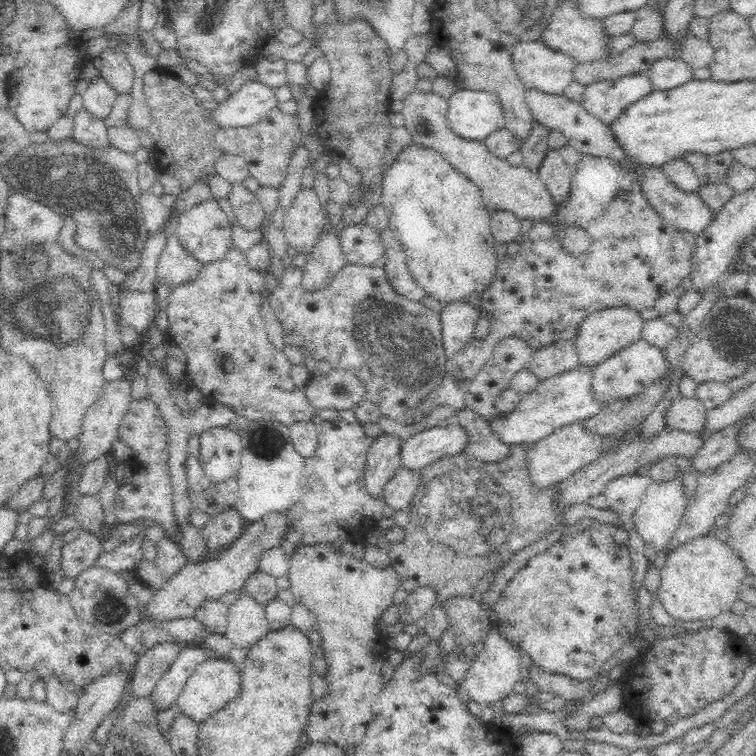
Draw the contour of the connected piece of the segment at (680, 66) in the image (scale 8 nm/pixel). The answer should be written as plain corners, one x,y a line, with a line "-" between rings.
680,57
656,61
648,70
655,89
670,90
694,79
693,69

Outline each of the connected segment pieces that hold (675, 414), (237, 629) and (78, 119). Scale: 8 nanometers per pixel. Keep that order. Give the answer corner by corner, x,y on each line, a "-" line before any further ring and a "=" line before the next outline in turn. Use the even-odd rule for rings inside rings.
678,395
664,413
664,422
674,429
697,433
703,429
707,408
696,398
=
245,594
229,606
228,619
229,626
224,635
233,648
250,650
271,631
264,607
=
82,105
73,116
73,138
85,146
106,147
110,144
105,122

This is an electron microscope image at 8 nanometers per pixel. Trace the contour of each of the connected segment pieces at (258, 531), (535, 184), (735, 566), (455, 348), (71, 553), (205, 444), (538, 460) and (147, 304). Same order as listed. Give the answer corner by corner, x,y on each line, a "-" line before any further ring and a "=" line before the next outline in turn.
271,513
260,521
246,523
240,538
223,549
220,556
209,556
206,560
188,563
180,569
178,574
166,580
160,590
154,591
154,600
149,608
142,611
142,620
152,621
170,620
176,618
194,617
195,613
205,604
207,600
218,600
228,594
243,588
244,581
254,571
258,570
258,560
268,548
280,547
282,538
286,538
285,526
286,513
=
414,87
403,99
401,113
413,142
439,152
454,169
480,187
483,203
491,211
510,212
521,220
537,221
547,219
558,206
558,203
552,202
550,193
535,171
524,165
512,166
506,159
494,155
482,141
457,136
448,123
448,99
442,98
442,95
=
718,534
694,538
669,552
660,569
660,584
653,598
662,605
668,616
677,621
709,622
729,612
733,602
739,598
739,586
746,574
744,563
=
452,301
443,305
439,315
443,349
450,359
475,335
477,310
464,301
=
82,532
78,538
62,548
59,570
63,578
75,579
84,569
95,564
104,544
96,534
=
213,427
202,432
199,436
199,443
201,452
198,461
213,486
226,483
231,479
237,479
241,468
241,452
243,449
240,431
232,431
228,427
=
576,421
528,445
526,464
529,479
535,486
546,488
571,478
576,471
596,460
604,451
604,437
586,429
583,421
=
119,287
116,301
120,306
120,316
124,325
130,325
138,333
149,329
157,313
156,291
125,290

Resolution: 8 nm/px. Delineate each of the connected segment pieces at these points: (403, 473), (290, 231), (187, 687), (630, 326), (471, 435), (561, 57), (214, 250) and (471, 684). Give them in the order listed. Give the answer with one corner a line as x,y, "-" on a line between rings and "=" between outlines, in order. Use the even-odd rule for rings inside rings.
400,468
384,488
384,502
391,510
408,511
420,484
420,472
=
302,188
283,214
283,232
288,246
311,254
329,221
316,188
=
210,657
201,662
196,670
193,670
192,676
188,677
179,697
175,700
176,713
185,714
197,723
206,720
212,713
220,710
238,694
240,682
242,682
239,671
240,669
228,658
214,659
=
615,306
606,307
590,313
578,328
578,332
574,338
574,345
578,351
578,358
583,365
595,366
600,364
606,358
610,358
612,354
624,350
626,346
630,346
632,342
641,339
641,332
645,320
640,317
640,311
628,307
=
464,408
457,412
456,420
467,434
464,452
481,462
494,462
506,458
508,445
492,431
490,423
472,410
=
544,41
518,42
512,47
513,66
526,90
539,90
544,94
562,95
564,89
572,82
575,62
570,56
553,50
=
216,199
198,202
182,211
177,218
174,234
184,250
203,265
220,260
234,245
232,244
233,225
220,209
=
490,630
483,643
483,650
478,657
474,657
471,667
465,672
464,680
461,682
465,697
479,702
483,707
489,706
494,701
503,700
510,693
516,682
523,680
522,665
525,664
518,654
516,646
498,633

